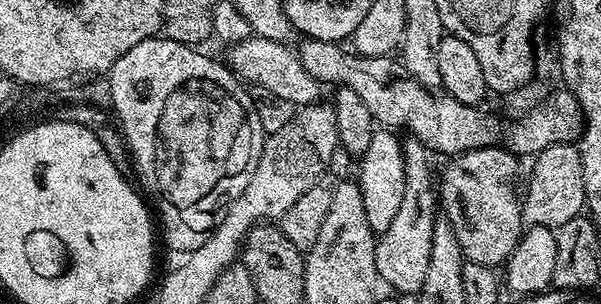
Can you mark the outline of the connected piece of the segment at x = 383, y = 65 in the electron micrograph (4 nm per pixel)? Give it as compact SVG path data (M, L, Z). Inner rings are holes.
M309 37L301 40L298 54L302 67L314 75L321 86L347 87L358 91L362 103L370 107L370 115L377 126L400 131L404 127L411 136L419 139L429 151L436 149L440 153L455 155L471 149L481 149L487 145L500 145L509 153L535 155L546 147L558 143L571 145L579 142L584 133L584 112L573 93L561 91L549 101L533 107L529 113L521 115L517 121L508 125L504 141L500 139L500 121L492 113L480 117L480 109L474 105L463 105L458 99L443 92L427 89L409 77L406 67L395 56L361 57L355 51L349 51L343 44L335 41L323 41Z

